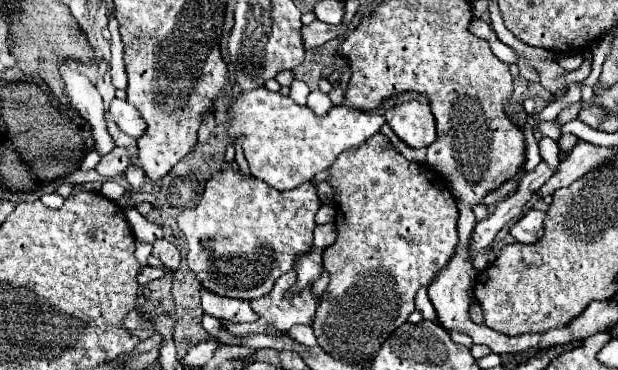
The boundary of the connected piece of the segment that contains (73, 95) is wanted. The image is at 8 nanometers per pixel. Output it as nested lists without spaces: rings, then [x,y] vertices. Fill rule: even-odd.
[[[63,62],[59,68],[59,76],[65,84],[65,92],[69,96],[69,104],[91,124],[95,136],[95,150],[107,154],[115,148],[113,138],[107,132],[105,124],[105,108],[101,94],[97,92],[95,84],[73,64]]]

